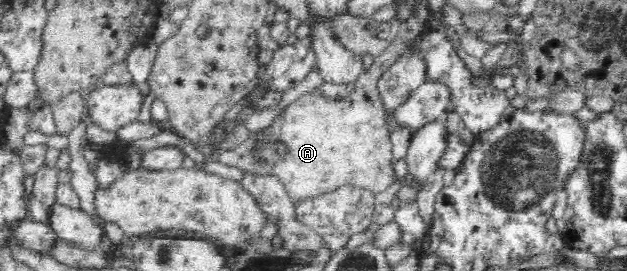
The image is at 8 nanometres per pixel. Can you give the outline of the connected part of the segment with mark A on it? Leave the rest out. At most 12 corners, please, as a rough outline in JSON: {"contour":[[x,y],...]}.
{"contour":[[400,25],[347,97],[302,94],[213,158],[275,173],[294,203],[394,183],[379,81],[424,32]]}

